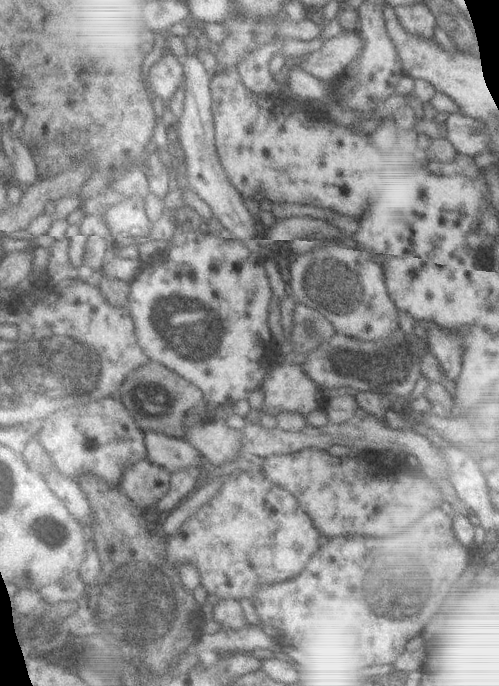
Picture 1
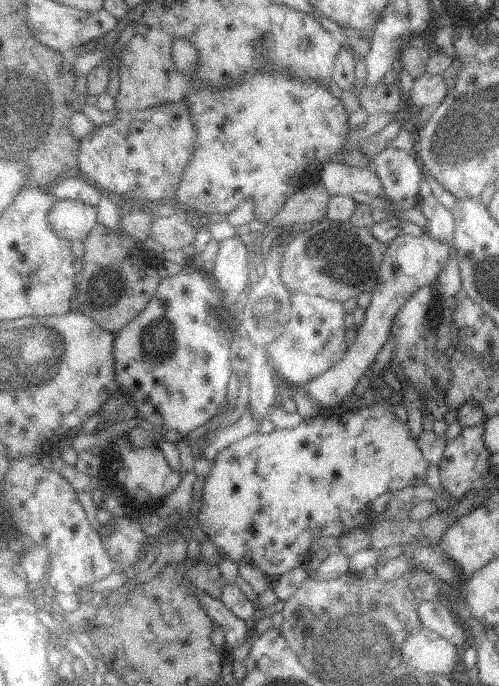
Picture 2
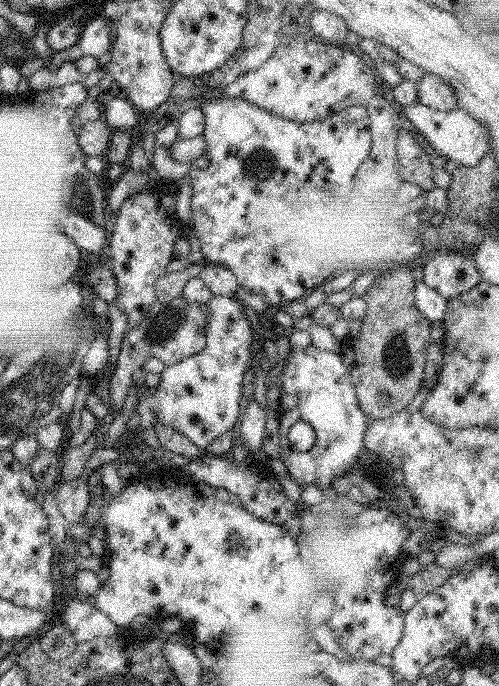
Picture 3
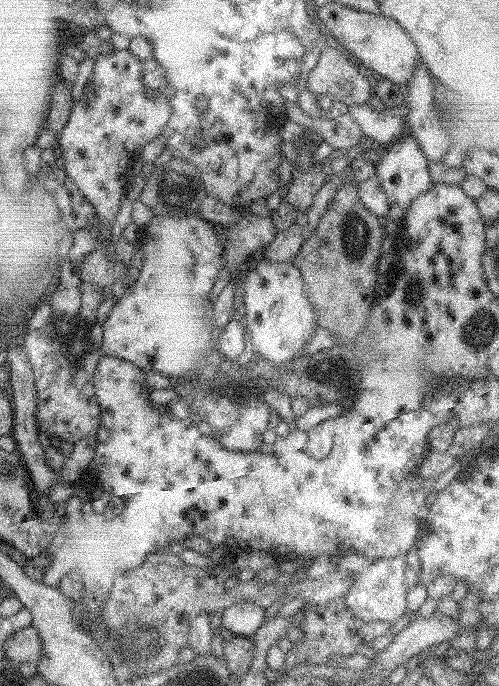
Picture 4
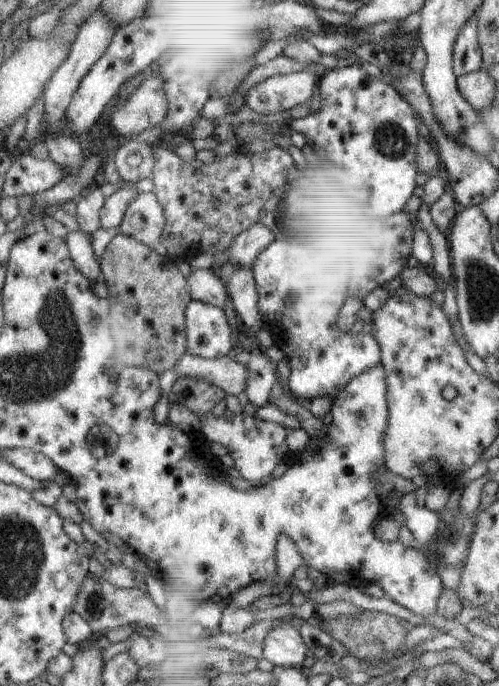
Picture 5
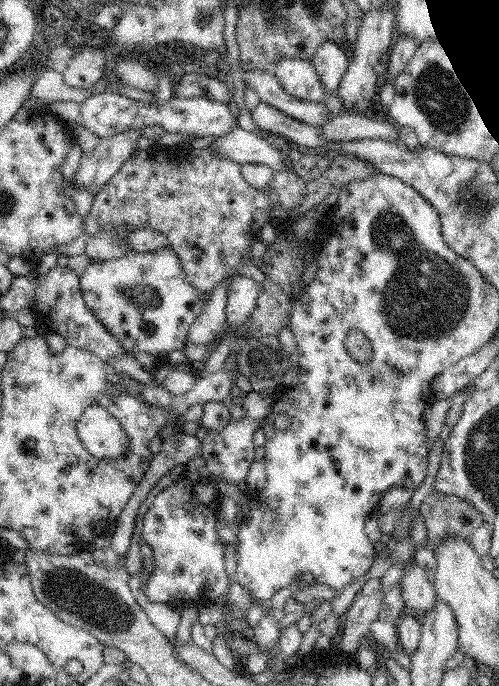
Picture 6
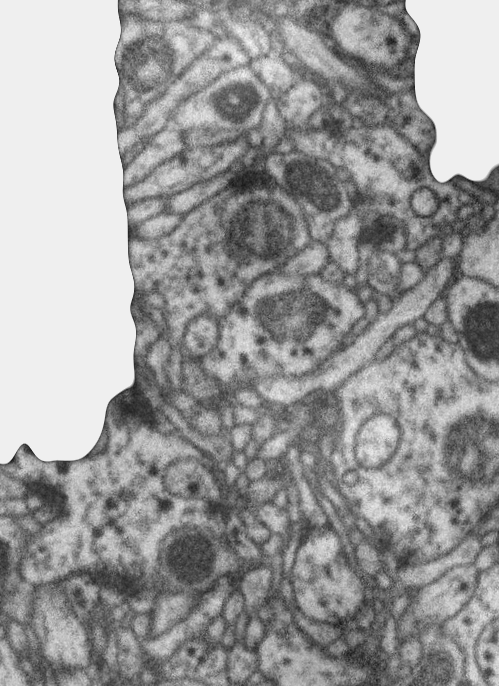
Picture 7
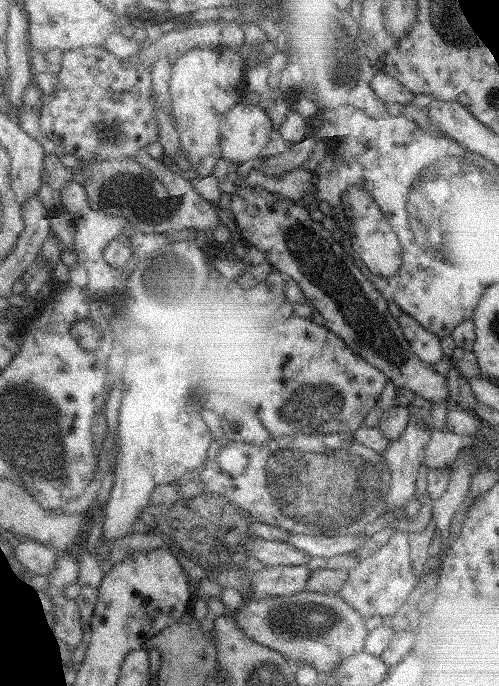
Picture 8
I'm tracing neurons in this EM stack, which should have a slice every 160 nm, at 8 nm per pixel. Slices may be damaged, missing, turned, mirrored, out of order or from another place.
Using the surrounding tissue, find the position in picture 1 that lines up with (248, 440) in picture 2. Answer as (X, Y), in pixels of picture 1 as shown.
(228, 215)

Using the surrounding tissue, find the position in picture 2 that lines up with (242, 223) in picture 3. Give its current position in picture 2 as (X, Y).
(278, 150)

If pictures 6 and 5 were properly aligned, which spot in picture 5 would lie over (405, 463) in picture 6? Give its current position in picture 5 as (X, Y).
(100, 524)

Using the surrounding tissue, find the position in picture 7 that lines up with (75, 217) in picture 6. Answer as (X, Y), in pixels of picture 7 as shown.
(336, 228)

